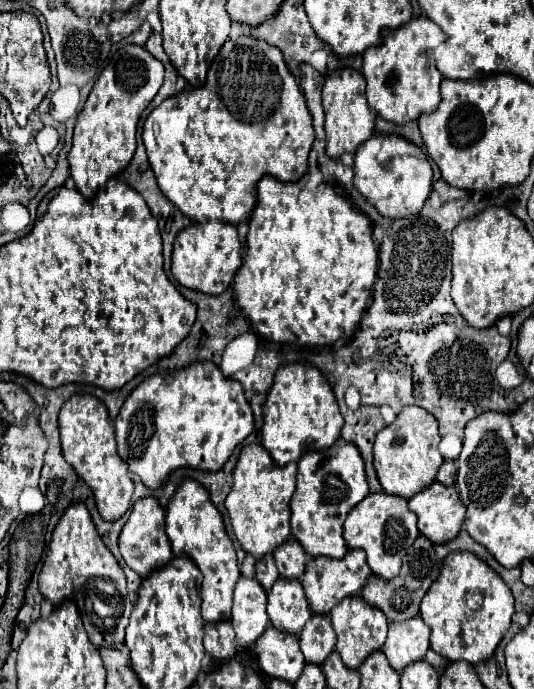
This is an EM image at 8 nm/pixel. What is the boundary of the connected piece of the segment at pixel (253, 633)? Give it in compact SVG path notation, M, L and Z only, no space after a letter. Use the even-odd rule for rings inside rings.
M241 576L235 586L233 598L233 626L235 626L235 642L243 648L255 644L255 640L267 630L269 616L265 612L267 592L255 578Z

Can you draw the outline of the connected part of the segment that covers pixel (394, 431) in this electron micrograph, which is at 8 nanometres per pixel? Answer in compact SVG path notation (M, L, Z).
M419 406L403 408L397 414L395 422L391 426L385 426L379 432L375 440L375 448L373 448L375 470L377 470L377 478L381 482L383 492L397 494L409 500L419 490L433 484L437 470L443 464L439 442L441 442L441 436L437 430L437 420L427 410Z

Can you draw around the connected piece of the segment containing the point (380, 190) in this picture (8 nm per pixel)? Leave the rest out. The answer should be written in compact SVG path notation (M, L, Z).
M373 134L355 152L355 188L365 196L369 204L385 218L409 218L415 216L431 194L431 164L425 154L411 142L395 134Z

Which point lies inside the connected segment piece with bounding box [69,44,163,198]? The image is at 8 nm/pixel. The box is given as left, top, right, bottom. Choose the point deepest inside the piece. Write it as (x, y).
(104, 139)

